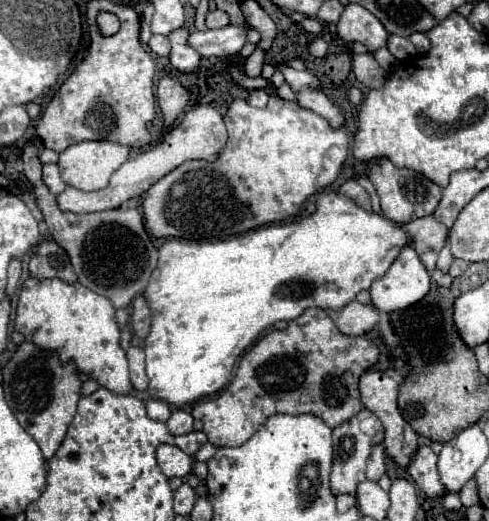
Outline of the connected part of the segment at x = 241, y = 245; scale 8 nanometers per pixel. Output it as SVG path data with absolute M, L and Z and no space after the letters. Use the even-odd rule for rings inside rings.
M323 189L317 195L317 211L309 217L309 219L294 220L289 219L281 222L270 223L257 229L247 231L245 233L231 235L225 239L213 239L213 241L189 241L188 239L177 239L175 237L166 238L159 249L159 265L153 271L149 285L145 289L145 299L153 311L153 321L151 321L151 333L145 339L145 355L147 355L147 377L149 377L149 395L153 399L161 399L167 401L175 407L185 407L187 403L195 403L201 397L209 397L215 395L217 391L221 391L227 381L229 375L233 371L235 359L275 321L291 321L297 315L301 315L305 309L309 307L321 307L321 309L341 309L345 305L349 305L355 295L363 289L369 289L371 283L379 277L383 277L387 273L387 269L391 267L391 263L397 259L399 251L403 247L409 245L411 235L395 221L387 219L385 215L379 215L375 211L365 211L361 207L357 207L347 195L331 191L331 189Z

